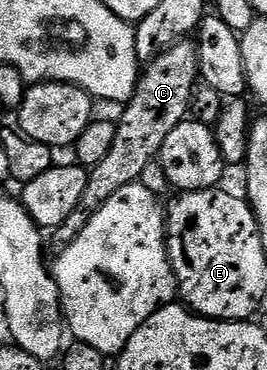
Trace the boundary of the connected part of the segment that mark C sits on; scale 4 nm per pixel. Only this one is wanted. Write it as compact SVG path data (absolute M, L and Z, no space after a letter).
M180 41L174 43L168 51L164 51L146 64L135 87L133 97L127 100L122 108L123 116L115 123L113 149L95 167L90 168L85 193L81 201L69 217L57 228L54 228L56 248L68 247L72 241L89 225L91 216L117 189L125 189L125 185L140 182L146 166L154 164L159 158L161 145L165 145L165 137L177 129L188 118L191 109L191 98L195 88L199 86L199 48L194 42Z

